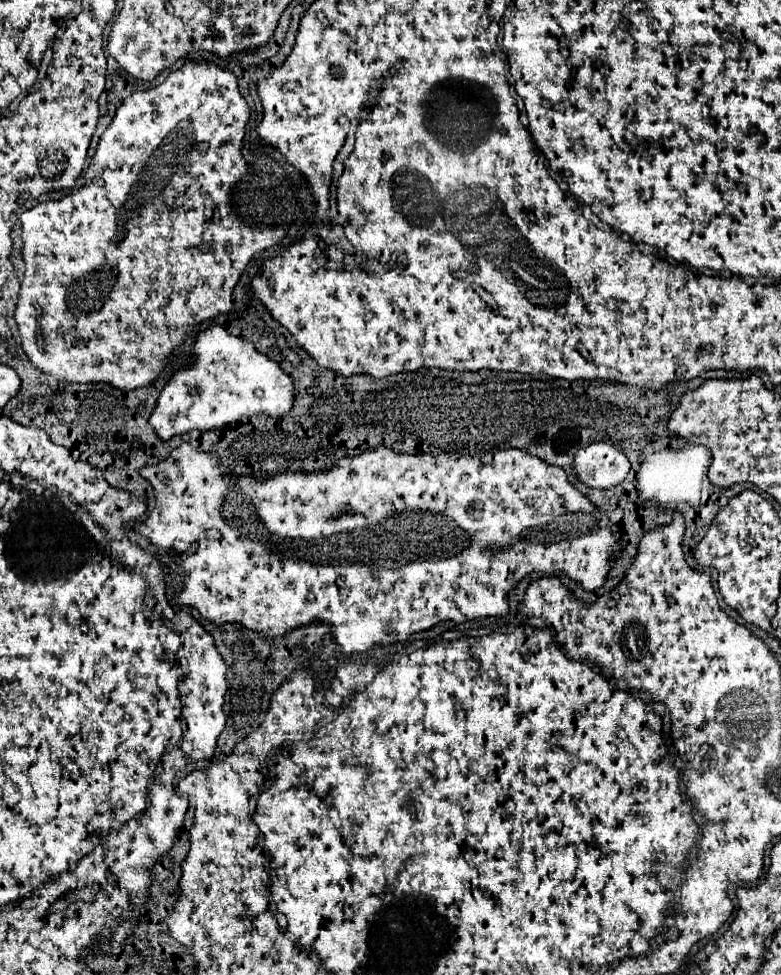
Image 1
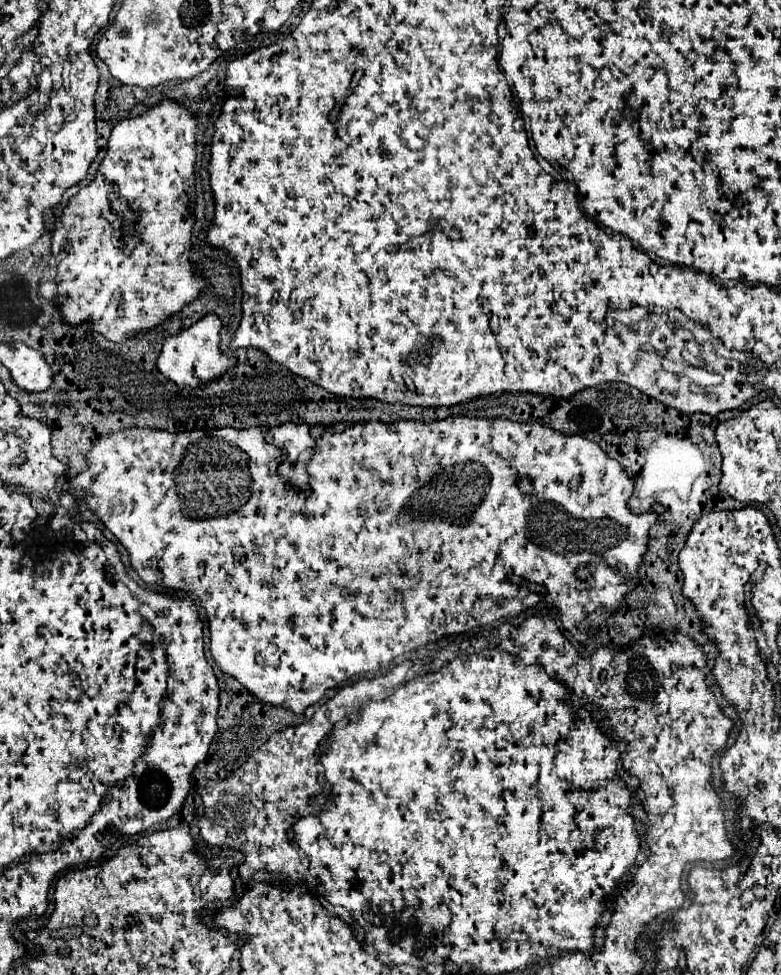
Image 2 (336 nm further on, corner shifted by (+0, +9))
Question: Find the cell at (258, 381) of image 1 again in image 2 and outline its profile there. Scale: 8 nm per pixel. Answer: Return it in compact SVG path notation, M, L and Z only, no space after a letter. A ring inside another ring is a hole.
M205 315L203 319L199 319L189 329L169 337L163 343L161 355L157 359L159 371L167 379L171 379L179 389L183 389L183 387L195 389L195 387L199 387L199 383L217 381L223 373L227 373L229 369L233 369L237 365L237 359L231 359L231 357L221 353L221 349L219 349L219 331L221 331L219 317L217 315Z

